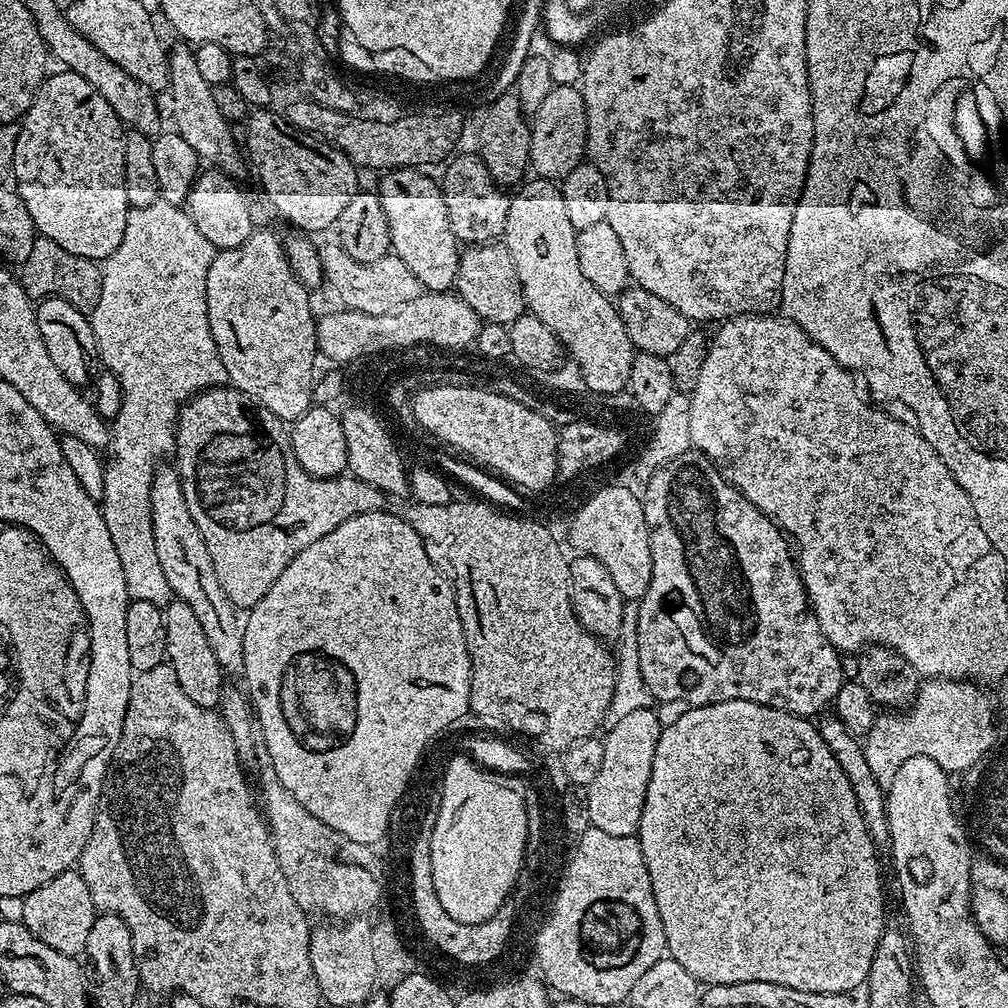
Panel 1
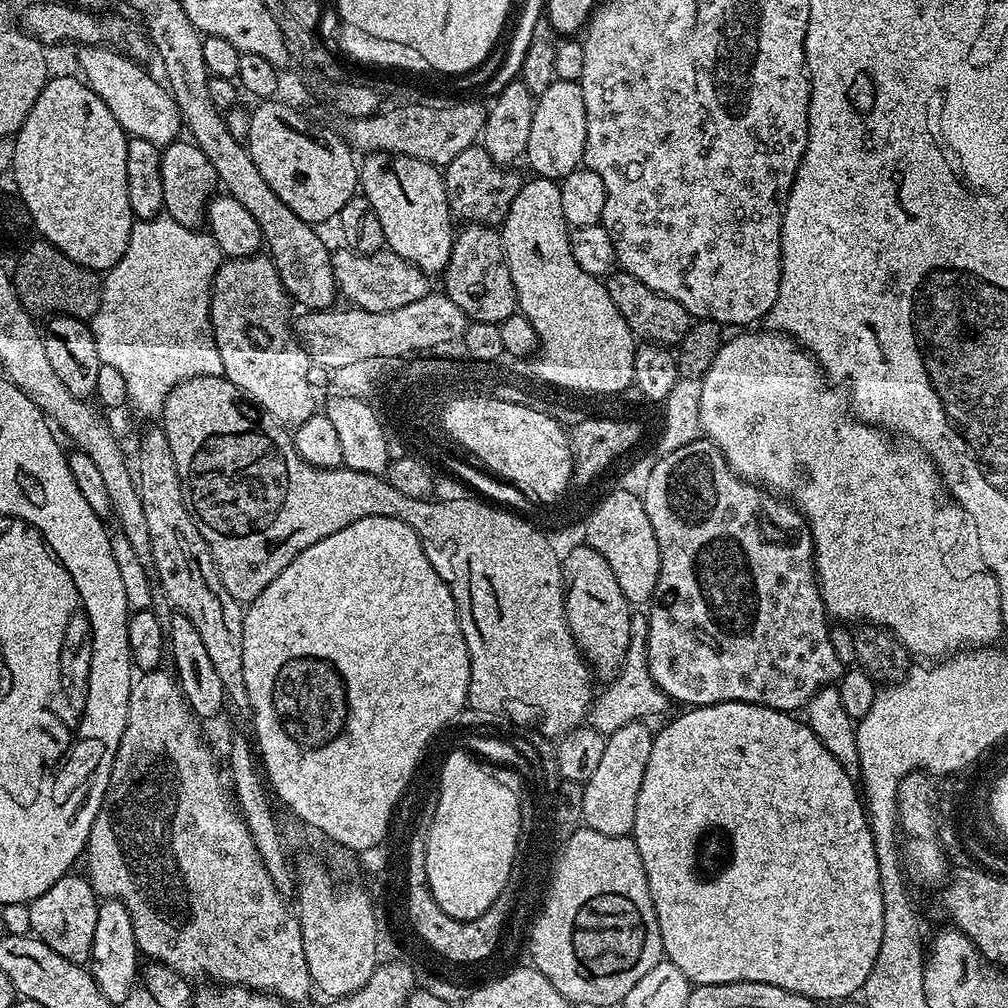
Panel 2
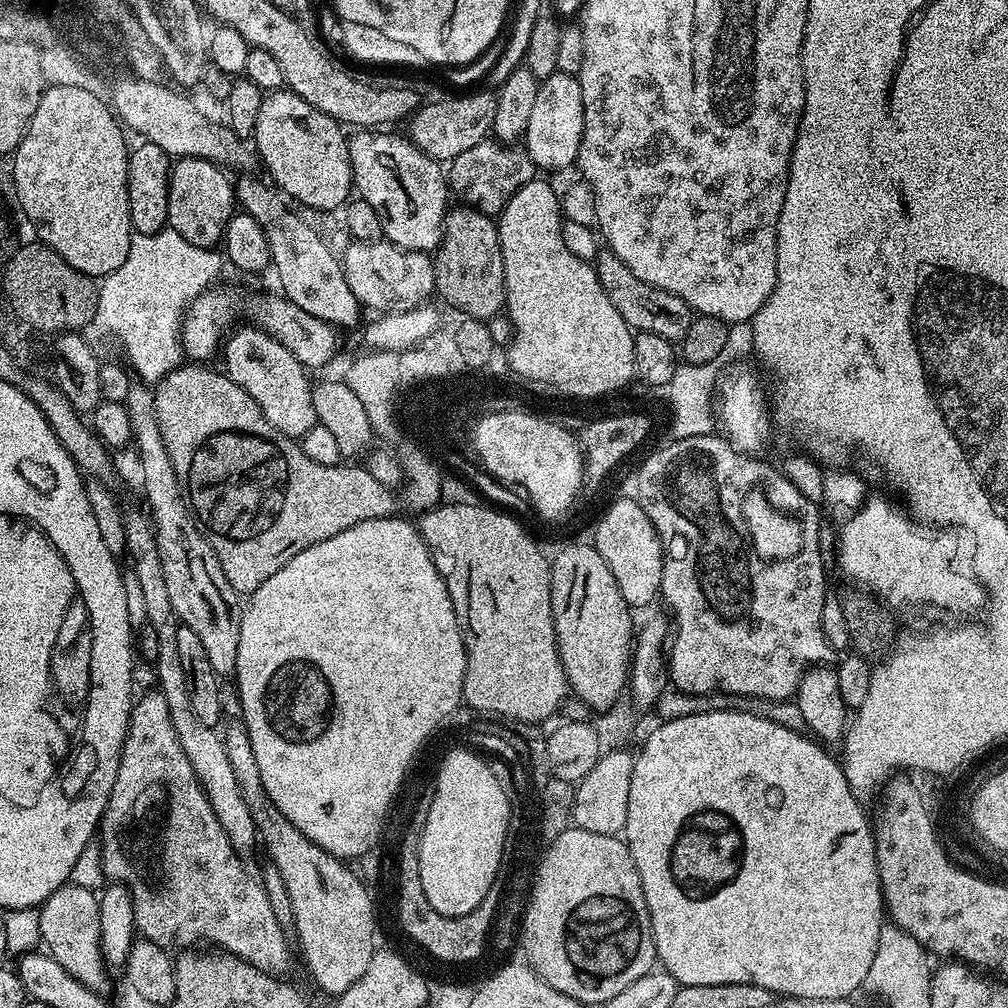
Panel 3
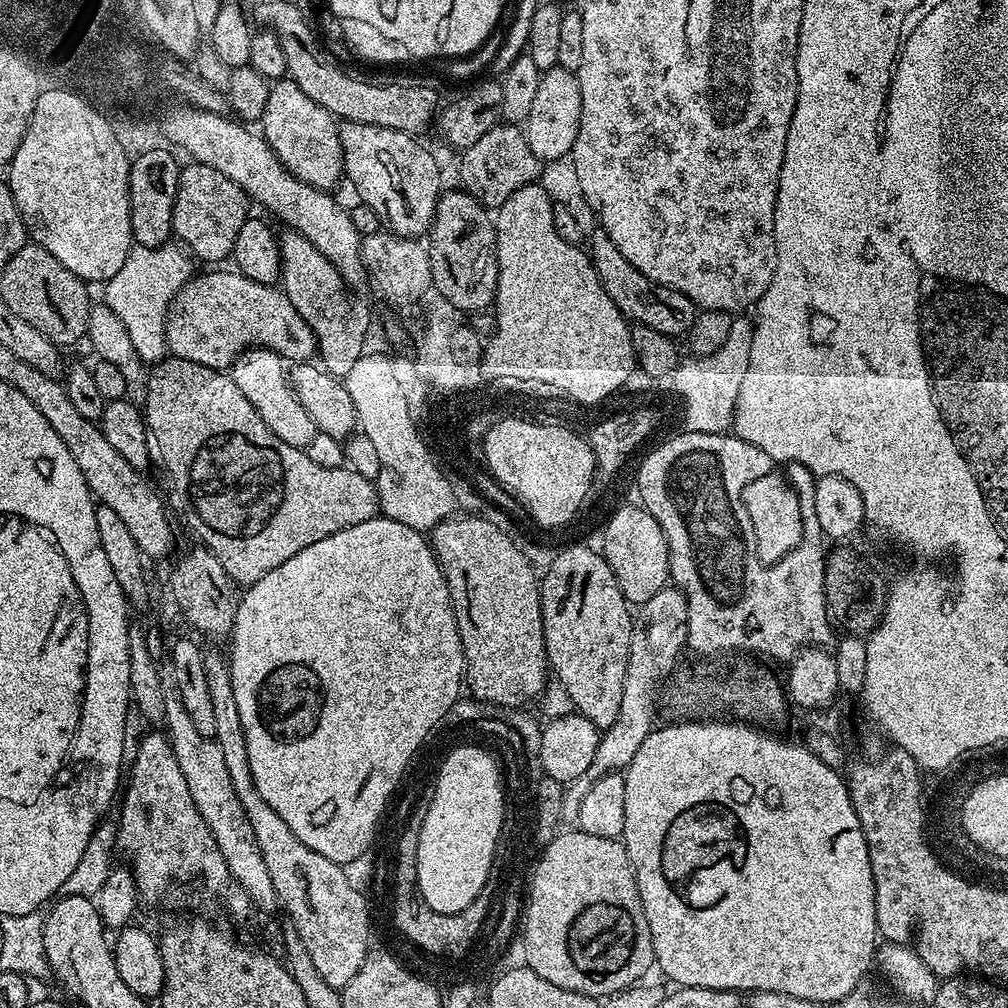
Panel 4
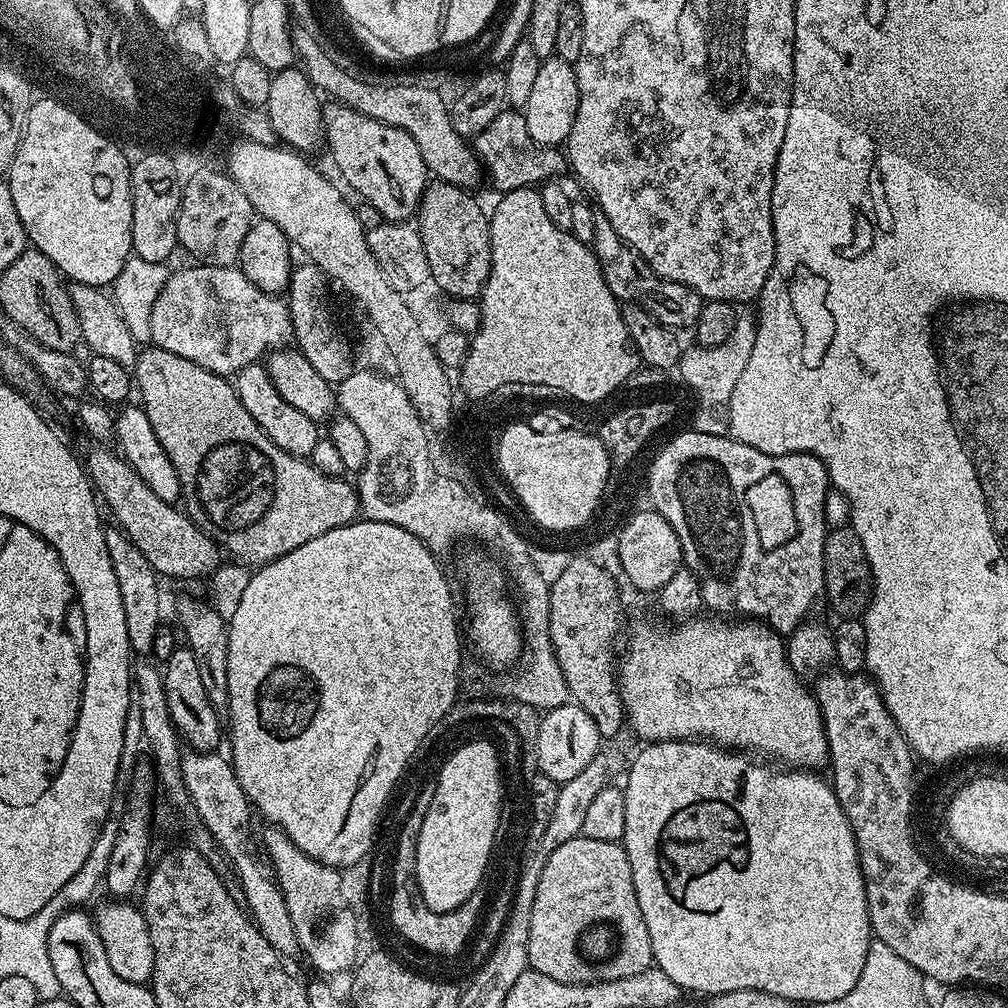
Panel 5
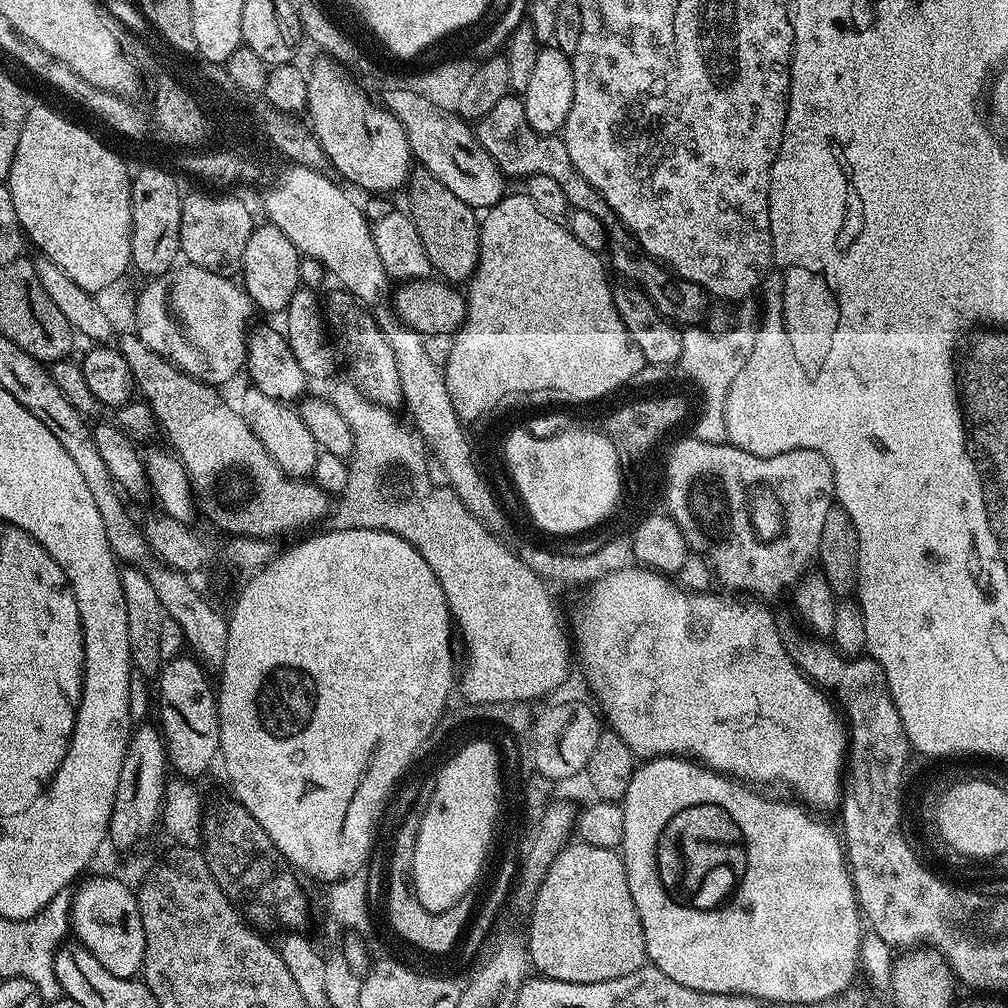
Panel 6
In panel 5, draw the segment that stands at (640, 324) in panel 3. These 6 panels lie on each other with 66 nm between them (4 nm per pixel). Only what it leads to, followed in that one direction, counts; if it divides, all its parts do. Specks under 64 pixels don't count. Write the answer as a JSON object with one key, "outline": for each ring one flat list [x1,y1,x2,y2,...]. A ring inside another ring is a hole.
{"outline":[[593,207,592,213,594,238,590,247,592,253,596,255,606,286,610,286,610,294,614,294,616,299,624,304,637,304,639,308,644,308,666,328,691,329,705,304,704,297,690,290,690,286,682,286,678,282,670,282,657,276,647,262,616,233,614,226,610,226,610,218,606,218,606,214,602,214,600,208]]}

